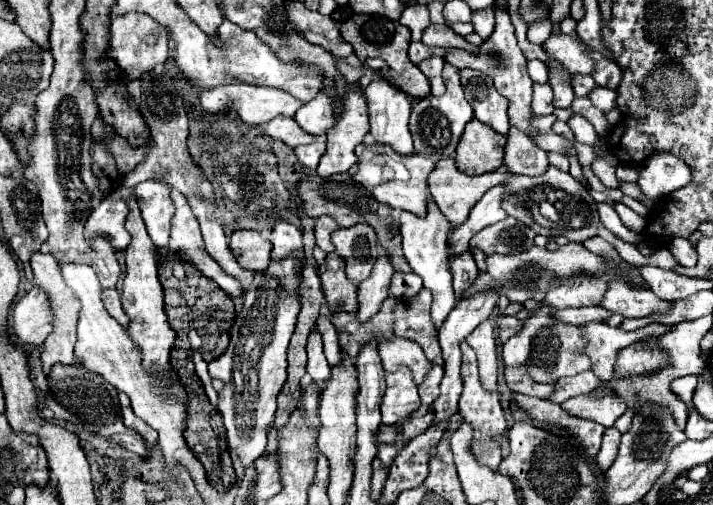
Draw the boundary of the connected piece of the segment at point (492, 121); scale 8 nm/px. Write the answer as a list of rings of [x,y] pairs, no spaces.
[[[463,68],[459,74],[465,96],[473,104],[475,118],[491,126],[495,132],[507,134],[511,126],[507,116],[507,98],[495,90],[493,78],[467,68]]]

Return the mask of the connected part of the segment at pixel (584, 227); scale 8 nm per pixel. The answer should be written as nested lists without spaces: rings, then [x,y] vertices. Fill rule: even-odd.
[[[549,166],[543,176],[529,178],[529,176],[513,174],[511,180],[505,180],[505,184],[511,184],[511,196],[507,196],[507,200],[503,202],[503,208],[507,210],[509,216],[515,216],[519,222],[527,224],[537,234],[543,234],[549,238],[551,236],[565,236],[569,242],[579,242],[579,244],[597,236],[599,224],[601,224],[599,214],[597,214],[597,204],[589,196],[587,188],[581,182],[577,182],[571,174],[561,172],[555,166]],[[539,202],[549,202],[555,208],[555,212],[557,212],[555,220],[545,220],[545,218],[539,220],[533,216],[531,206],[539,204]]]

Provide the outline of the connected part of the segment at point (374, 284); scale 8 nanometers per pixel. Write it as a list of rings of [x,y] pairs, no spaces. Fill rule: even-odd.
[[[381,254],[373,266],[373,272],[367,280],[359,284],[359,320],[369,320],[379,312],[383,300],[389,296],[389,282],[395,268],[387,254]]]

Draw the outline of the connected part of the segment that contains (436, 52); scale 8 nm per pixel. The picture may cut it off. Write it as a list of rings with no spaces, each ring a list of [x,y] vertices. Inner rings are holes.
[[[411,42],[411,46],[409,46],[409,60],[413,64],[419,64],[427,56],[443,56],[443,48],[429,48],[423,42]]]

